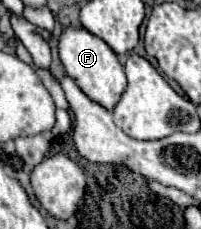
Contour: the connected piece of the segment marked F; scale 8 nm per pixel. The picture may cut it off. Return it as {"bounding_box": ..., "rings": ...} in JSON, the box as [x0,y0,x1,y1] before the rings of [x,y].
{"bounding_box":[58,25,126,109],"rings":[[[68,25],[62,29],[62,35],[58,39],[58,57],[68,73],[68,77],[78,81],[78,87],[96,103],[100,103],[106,109],[112,109],[116,101],[120,99],[122,91],[126,89],[126,75],[122,65],[118,63],[116,53],[96,35],[86,31],[84,27]]]}

